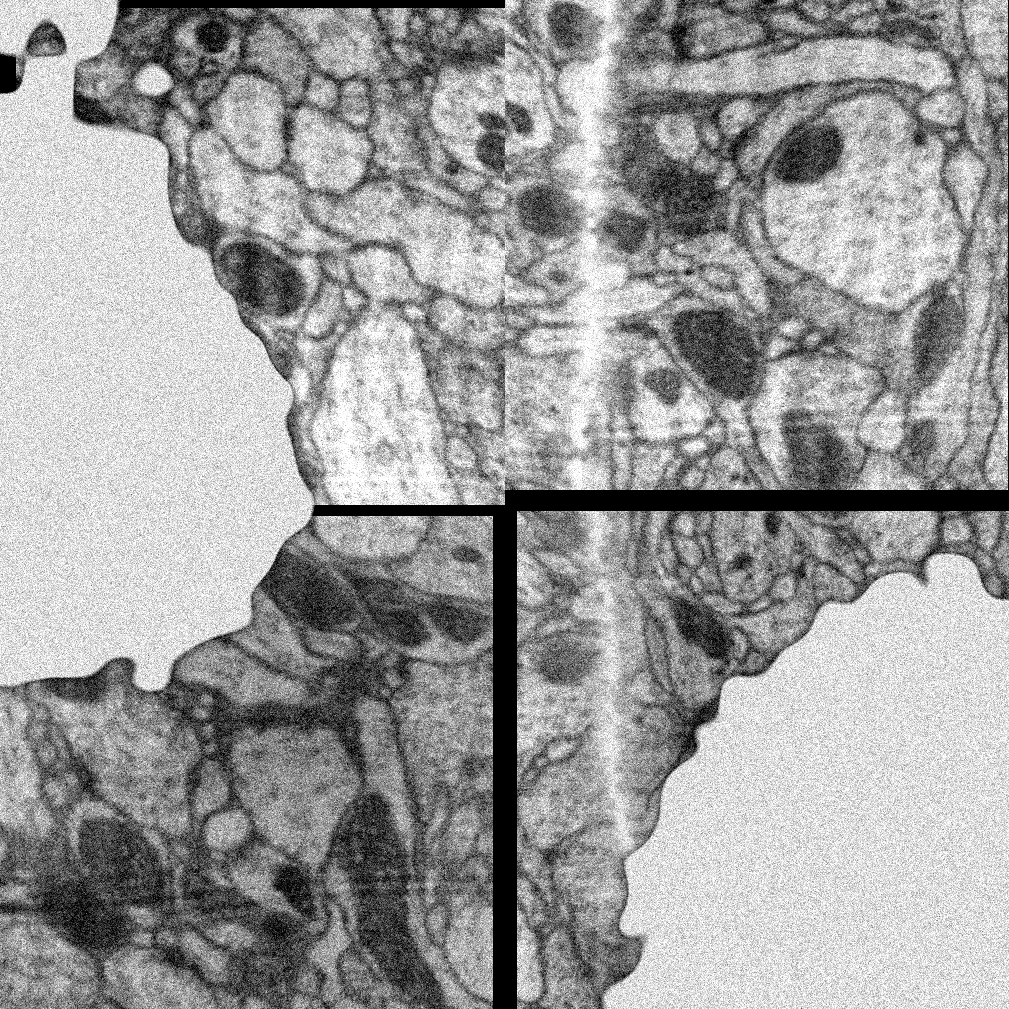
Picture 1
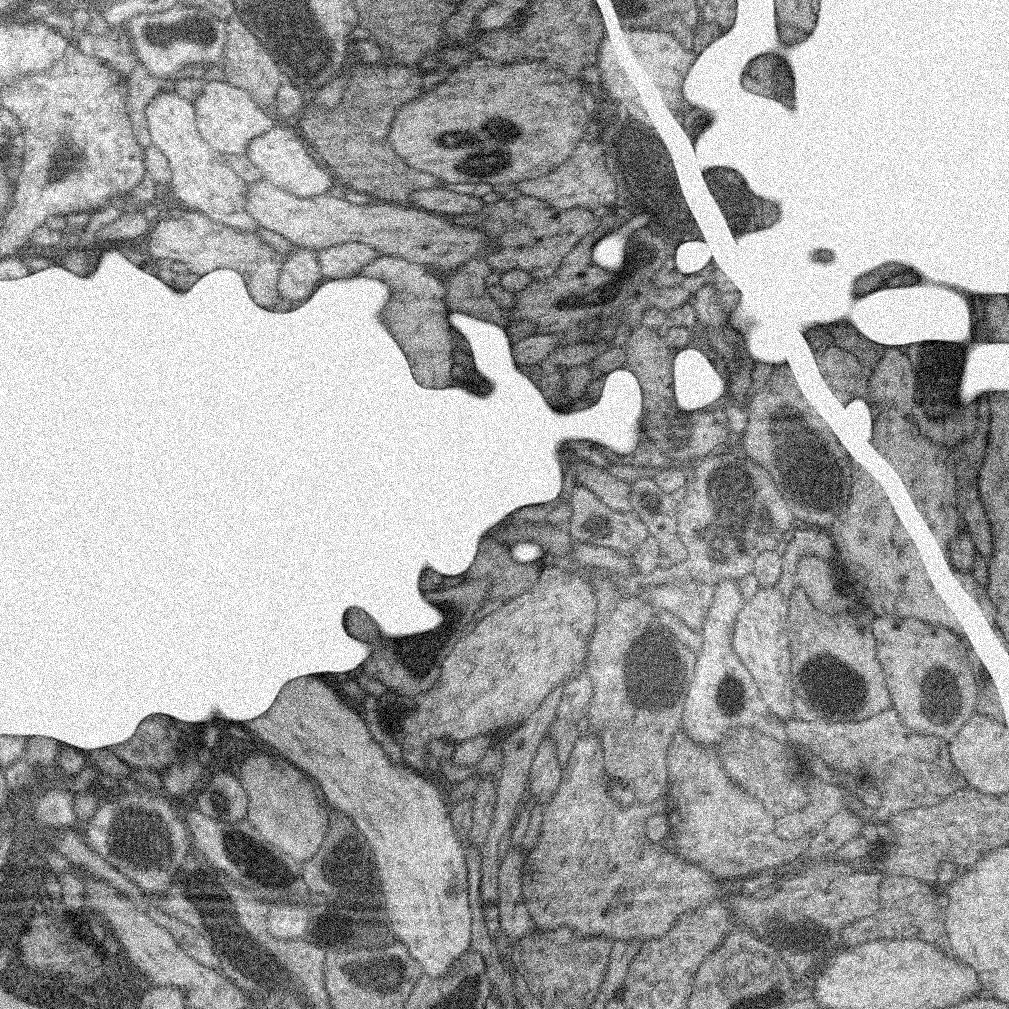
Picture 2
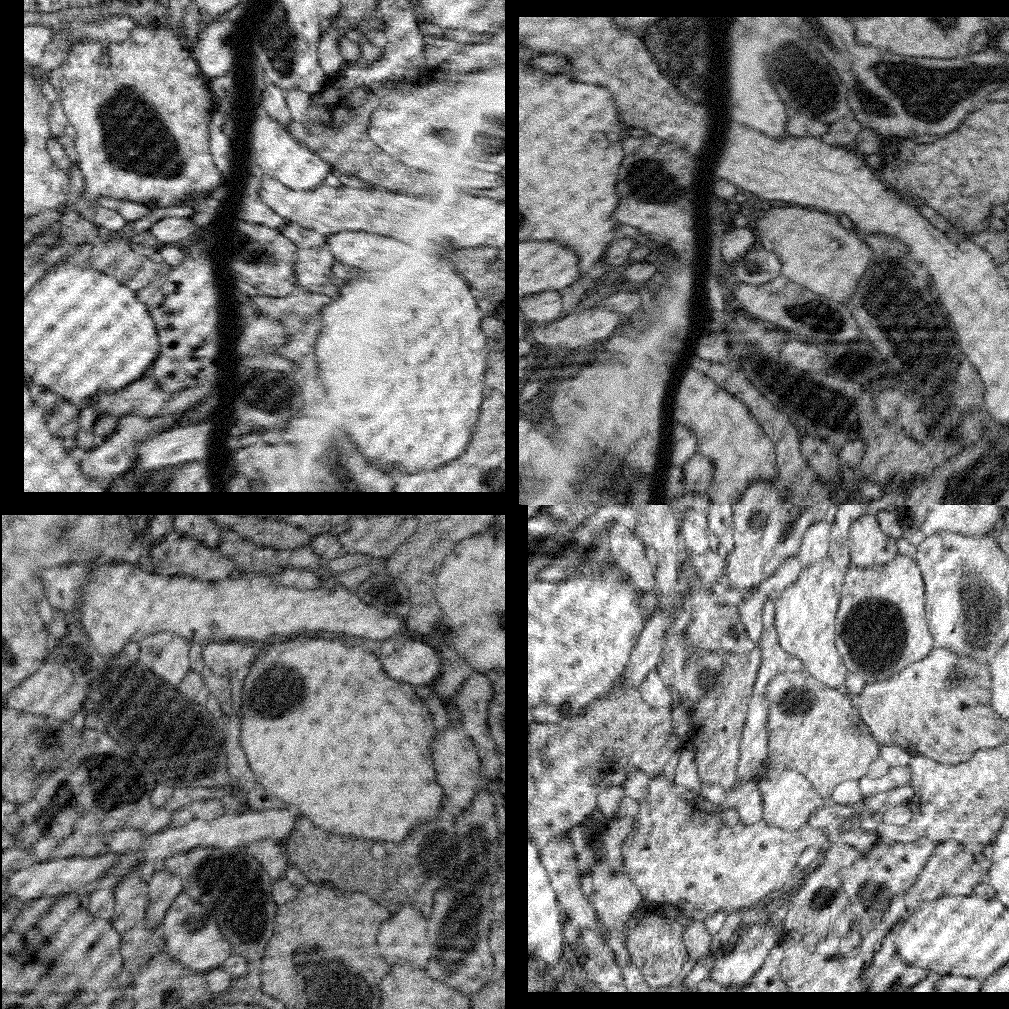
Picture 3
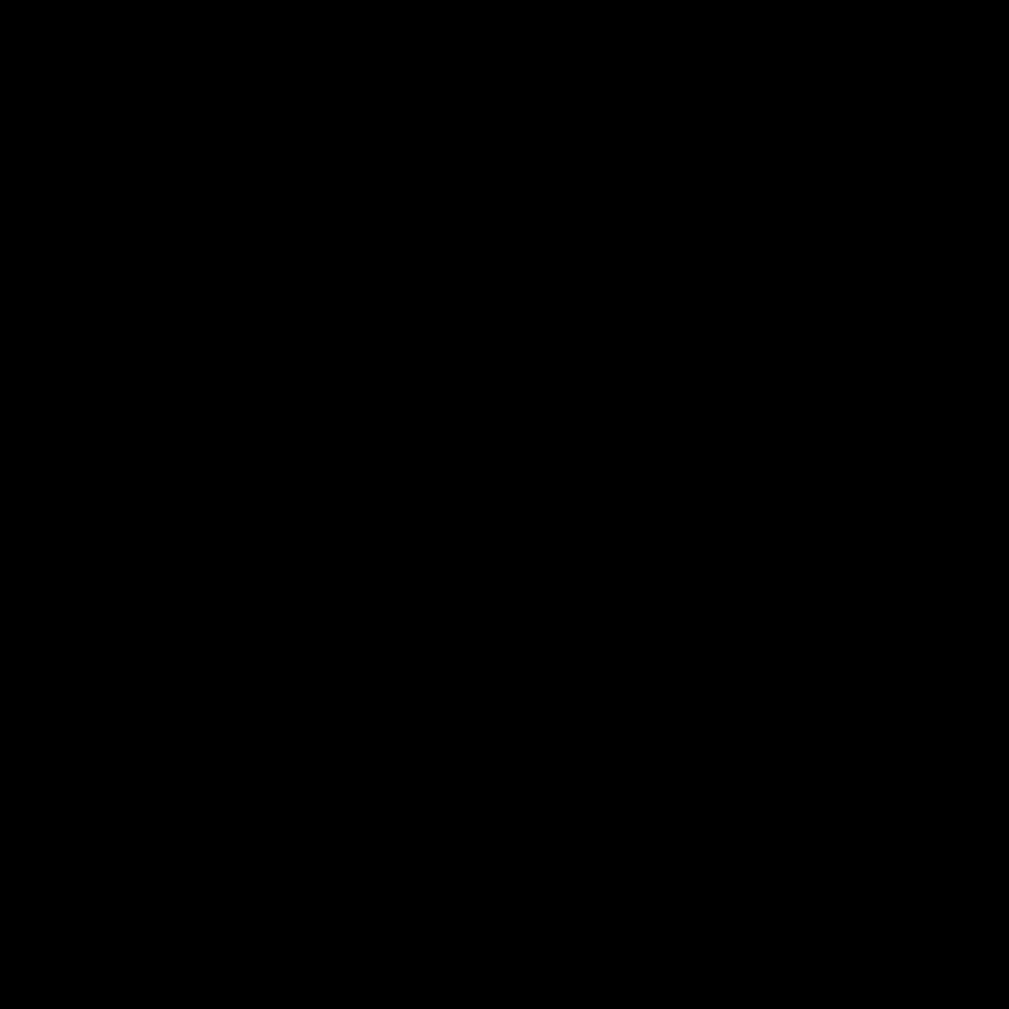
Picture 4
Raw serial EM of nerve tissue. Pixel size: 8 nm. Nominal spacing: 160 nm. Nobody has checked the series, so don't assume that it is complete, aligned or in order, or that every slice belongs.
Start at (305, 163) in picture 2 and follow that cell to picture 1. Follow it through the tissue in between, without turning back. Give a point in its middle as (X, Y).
(329, 156)

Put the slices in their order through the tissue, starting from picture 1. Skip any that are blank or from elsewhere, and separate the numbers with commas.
1, 3, 2

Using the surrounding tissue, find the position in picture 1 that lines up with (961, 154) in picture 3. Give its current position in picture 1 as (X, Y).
(485, 691)

